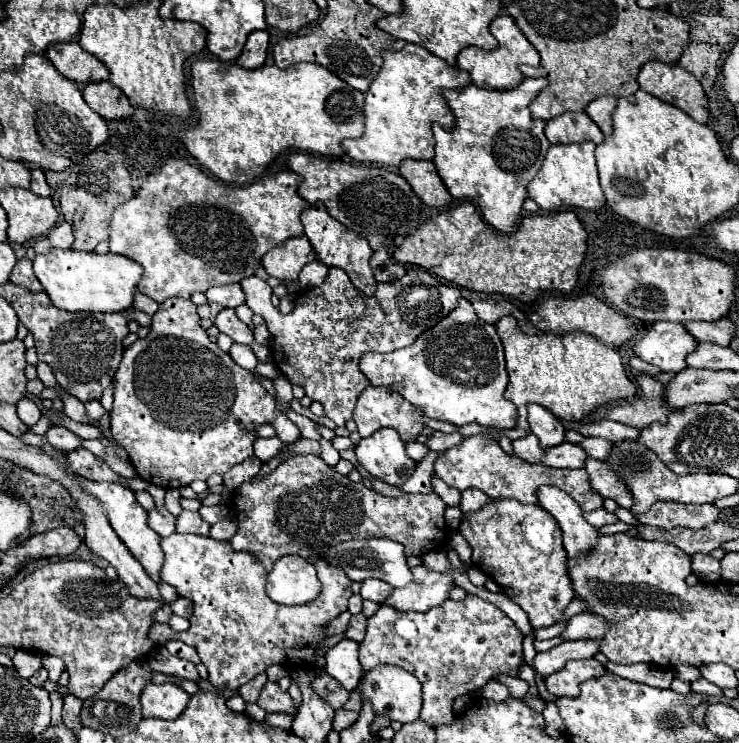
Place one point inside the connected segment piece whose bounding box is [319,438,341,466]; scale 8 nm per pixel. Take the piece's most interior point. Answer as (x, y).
(328, 453)

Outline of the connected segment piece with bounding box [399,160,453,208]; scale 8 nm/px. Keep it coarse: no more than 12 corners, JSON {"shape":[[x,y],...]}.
{"shape":[[403,160],[399,172],[423,204],[441,208],[451,194],[429,160]]}

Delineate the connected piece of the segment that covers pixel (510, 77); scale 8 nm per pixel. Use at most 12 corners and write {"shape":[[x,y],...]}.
{"shape":[[501,12],[491,22],[499,46],[469,46],[457,66],[481,88],[515,88],[521,64],[539,52]]}

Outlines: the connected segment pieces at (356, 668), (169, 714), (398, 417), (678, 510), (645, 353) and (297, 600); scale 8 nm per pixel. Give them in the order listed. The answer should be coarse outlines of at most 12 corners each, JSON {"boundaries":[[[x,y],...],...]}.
{"boundaries":[[[341,640],[325,656],[325,672],[349,692],[363,678],[357,642]],[[149,682],[143,718],[175,720],[191,696],[173,682]],[[393,388],[361,392],[353,420],[361,438],[395,428],[403,442],[423,430],[421,408]],[[655,502],[641,524],[703,528],[717,520],[713,504]],[[655,322],[633,346],[661,372],[687,368],[697,346],[677,322]],[[283,556],[267,574],[277,604],[307,604],[319,594],[309,558]]]}

